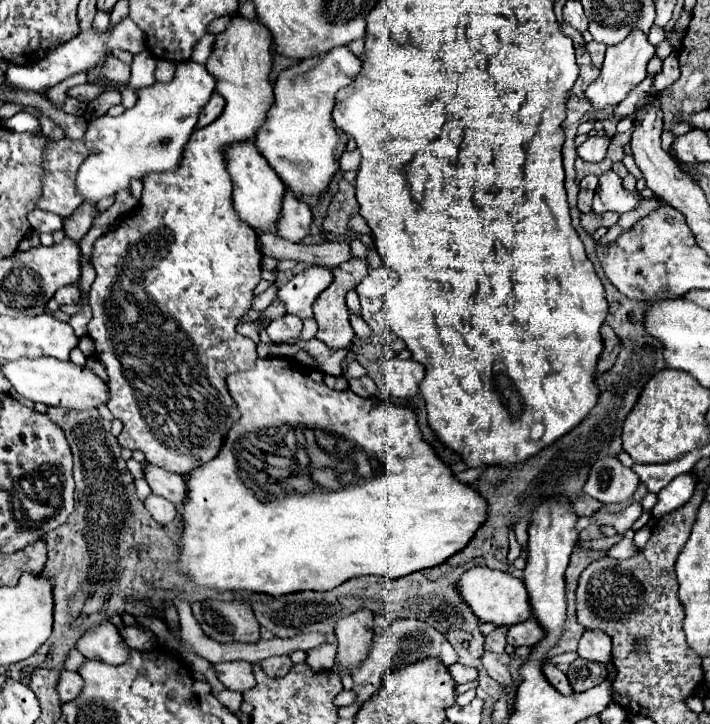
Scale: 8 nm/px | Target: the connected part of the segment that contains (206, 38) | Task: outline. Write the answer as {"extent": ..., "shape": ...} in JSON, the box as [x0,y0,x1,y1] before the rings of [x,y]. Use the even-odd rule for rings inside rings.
{"extent":[192,34,216,64],"shape":[[[204,34],[204,36],[196,42],[194,52],[192,52],[192,60],[194,60],[194,62],[206,64],[206,60],[208,60],[208,56],[210,56],[210,50],[212,50],[212,46],[214,46],[214,38],[216,38],[216,36],[212,36],[212,34]]]}

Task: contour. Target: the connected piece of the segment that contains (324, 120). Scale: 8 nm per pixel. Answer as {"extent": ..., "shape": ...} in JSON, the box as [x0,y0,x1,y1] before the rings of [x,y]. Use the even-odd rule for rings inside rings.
{"extent":[256,46,362,196],"shape":[[[336,46],[330,52],[304,60],[278,74],[274,84],[274,104],[270,106],[262,128],[256,132],[256,146],[268,160],[280,180],[298,196],[322,194],[330,178],[338,172],[338,160],[346,150],[348,136],[334,124],[332,108],[336,92],[356,80],[362,62],[348,46]]]}

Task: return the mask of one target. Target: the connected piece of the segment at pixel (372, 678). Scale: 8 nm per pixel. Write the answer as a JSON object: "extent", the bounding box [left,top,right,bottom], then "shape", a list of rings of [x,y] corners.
{"extent":[352,620,458,706],"shape":[[[394,620],[384,636],[374,638],[372,652],[368,654],[364,664],[352,674],[352,680],[354,680],[352,690],[356,692],[356,704],[358,706],[362,706],[370,696],[374,696],[380,690],[384,674],[390,668],[406,666],[406,664],[418,662],[418,660],[428,658],[428,656],[440,658],[444,662],[444,666],[452,666],[458,662],[456,650],[444,640],[444,636],[440,636],[440,632],[436,632],[434,628],[420,628],[420,626],[422,626],[422,622],[418,622],[418,620]]]}

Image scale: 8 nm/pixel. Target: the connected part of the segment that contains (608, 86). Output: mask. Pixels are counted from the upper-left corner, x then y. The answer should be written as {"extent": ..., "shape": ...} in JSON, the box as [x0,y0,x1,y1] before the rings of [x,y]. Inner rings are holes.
{"extent":[586,30,656,110],"shape":[[[632,30],[620,44],[608,46],[604,64],[600,68],[600,76],[586,90],[586,96],[590,98],[592,106],[602,110],[606,106],[620,104],[628,96],[628,92],[646,78],[646,66],[648,66],[650,58],[654,56],[654,52],[656,52],[656,48],[648,42],[646,34],[640,30]]]}

